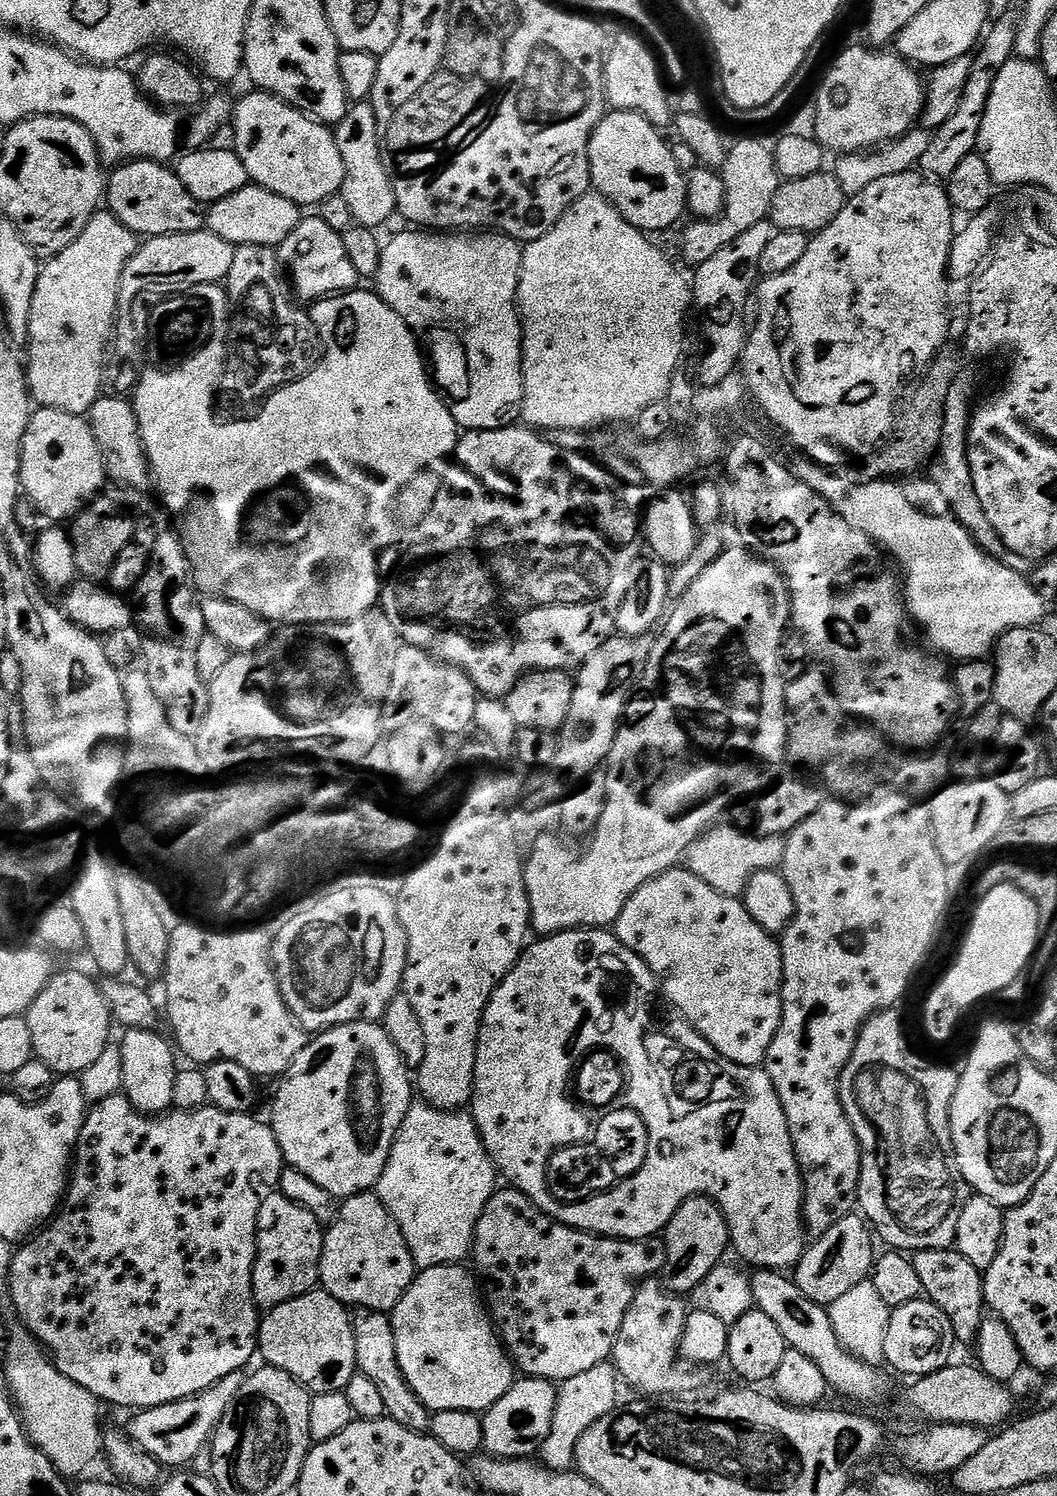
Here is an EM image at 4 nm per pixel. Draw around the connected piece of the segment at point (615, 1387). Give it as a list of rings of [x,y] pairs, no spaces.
[[[605,1362],[593,1366],[574,1378],[563,1381],[559,1385],[554,1406],[554,1422],[550,1426],[550,1434],[544,1439],[544,1444],[538,1453],[539,1459],[548,1467],[557,1470],[568,1470],[575,1465],[576,1447],[582,1434],[594,1426],[606,1414],[610,1414],[618,1407],[616,1395],[622,1389],[622,1381],[616,1371],[616,1365]]]

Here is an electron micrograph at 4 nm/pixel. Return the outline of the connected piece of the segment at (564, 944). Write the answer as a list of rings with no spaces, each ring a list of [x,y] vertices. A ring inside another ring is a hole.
[[[573,928],[566,932],[556,932],[552,936],[546,936],[535,941],[537,944],[529,943],[524,951],[520,954],[520,960],[510,970],[510,974],[506,974],[506,978],[498,986],[498,990],[494,990],[494,994],[490,998],[490,1002],[484,1011],[484,1017],[480,1023],[480,1037],[478,1038],[478,1054],[474,1062],[474,1086],[472,1087],[472,1103],[470,1105],[470,1115],[474,1118],[474,1122],[478,1126],[478,1134],[482,1138],[482,1142],[486,1146],[486,1150],[492,1159],[492,1165],[496,1168],[497,1173],[501,1177],[504,1176],[509,1185],[519,1190],[524,1196],[529,1196],[537,1208],[540,1208],[547,1216],[557,1220],[560,1224],[565,1224],[571,1228],[576,1228],[580,1232],[591,1232],[593,1236],[609,1236],[611,1240],[647,1240],[649,1238],[656,1238],[663,1233],[667,1228],[670,1218],[674,1218],[676,1211],[684,1205],[692,1196],[707,1196],[709,1200],[713,1200],[716,1205],[722,1210],[724,1221],[728,1223],[728,1230],[730,1233],[730,1244],[736,1252],[748,1264],[753,1264],[751,1267],[756,1270],[792,1270],[795,1269],[797,1262],[802,1258],[804,1249],[806,1247],[806,1229],[804,1226],[804,1183],[800,1177],[800,1167],[796,1161],[794,1154],[794,1146],[790,1138],[790,1128],[786,1126],[786,1114],[782,1110],[782,1102],[778,1098],[778,1094],[774,1090],[774,1082],[770,1082],[768,1075],[764,1073],[763,1067],[747,1068],[741,1064],[730,1062],[722,1054],[718,1054],[718,1050],[714,1050],[714,1046],[710,1046],[710,1042],[706,1042],[706,1038],[702,1038],[688,1025],[687,1020],[675,1010],[669,1010],[666,1007],[665,1001],[662,999],[662,993],[659,983],[653,972],[648,969],[646,962],[642,962],[642,958],[638,958],[638,954],[634,954],[623,942],[617,938],[615,931],[605,930],[603,928]],[[588,1044],[612,1044],[612,1048],[616,1048],[616,1052],[620,1052],[620,1056],[624,1056],[624,1060],[628,1060],[628,1072],[632,1072],[632,1104],[636,1104],[635,1115],[644,1123],[643,1131],[650,1138],[651,1155],[646,1157],[646,1162],[642,1162],[642,1166],[638,1169],[638,1174],[631,1183],[623,1183],[616,1188],[610,1189],[608,1192],[602,1193],[598,1199],[592,1200],[591,1203],[583,1203],[577,1208],[564,1208],[561,1210],[552,1199],[544,1193],[544,1160],[548,1156],[548,1152],[552,1152],[552,1148],[556,1148],[556,1144],[560,1144],[560,1140],[577,1140],[577,1138],[586,1138],[590,1134],[590,1126],[584,1121],[580,1120],[580,1112],[576,1112],[576,1108],[572,1108],[572,1104],[568,1104],[568,1100],[564,1100],[564,1076],[568,1076],[568,1068],[572,1068],[572,1060],[576,1060],[576,1056],[580,1056],[580,1052],[584,1052],[584,1048],[588,1048]]]

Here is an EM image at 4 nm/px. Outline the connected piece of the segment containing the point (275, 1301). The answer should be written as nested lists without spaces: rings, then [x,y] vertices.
[[[279,1190],[271,1192],[258,1210],[256,1223],[256,1261],[252,1285],[254,1298],[261,1309],[276,1308],[302,1294],[313,1291],[320,1284],[320,1259],[324,1249],[325,1229],[310,1214],[302,1210]]]

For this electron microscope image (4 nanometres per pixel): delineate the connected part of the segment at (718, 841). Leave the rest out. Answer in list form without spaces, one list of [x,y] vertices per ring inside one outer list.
[[[713,826],[704,835],[699,836],[693,844],[688,847],[686,867],[693,872],[702,882],[714,886],[727,896],[743,897],[746,882],[755,872],[761,872],[767,868],[779,869],[784,857],[784,840],[778,836],[761,836],[751,834],[747,836],[736,828],[720,828]]]

